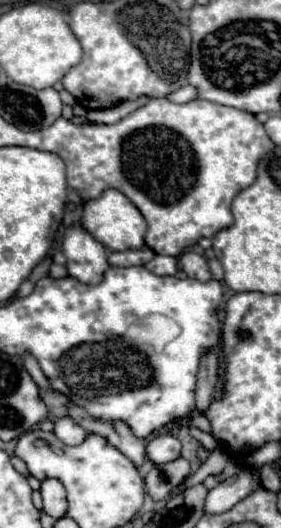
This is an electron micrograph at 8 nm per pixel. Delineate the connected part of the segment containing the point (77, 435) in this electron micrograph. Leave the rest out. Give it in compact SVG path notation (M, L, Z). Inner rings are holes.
M67 415L67 417L59 417L55 419L55 429L53 429L55 437L61 439L65 445L79 445L87 433Z

